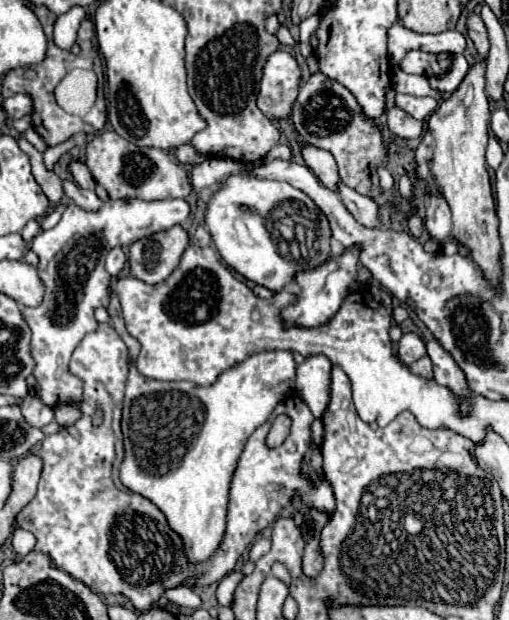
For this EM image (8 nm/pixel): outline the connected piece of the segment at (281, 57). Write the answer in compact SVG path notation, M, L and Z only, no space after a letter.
M275 51L263 65L261 87L257 95L257 107L273 117L291 117L291 105L297 97L301 81L301 69L287 51Z

